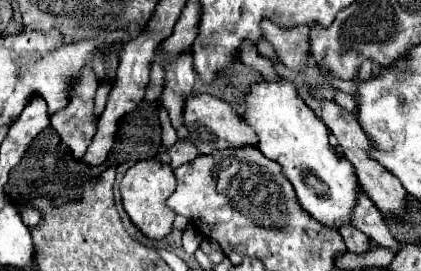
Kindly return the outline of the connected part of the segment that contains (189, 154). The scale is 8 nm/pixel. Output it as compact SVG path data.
M188 140L186 144L174 144L172 146L172 150L170 150L170 158L172 158L172 162L170 162L170 166L172 168L178 168L178 166L182 166L182 164L186 164L186 162L192 162L196 156L200 156L200 152L198 152L198 148Z

